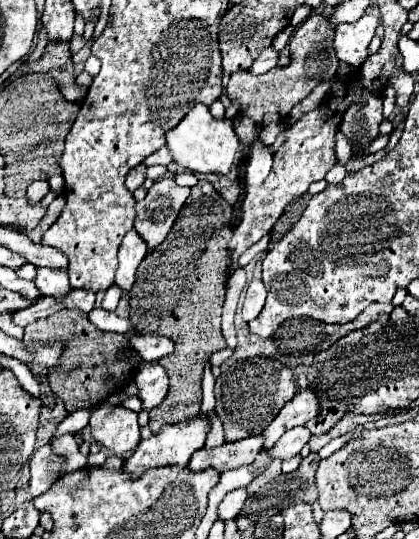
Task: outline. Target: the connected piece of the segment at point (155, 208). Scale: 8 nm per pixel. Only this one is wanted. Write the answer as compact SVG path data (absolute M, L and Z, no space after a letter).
M160 179L150 187L146 199L136 203L134 229L146 241L148 253L168 237L188 195L190 187L180 187L174 179Z

